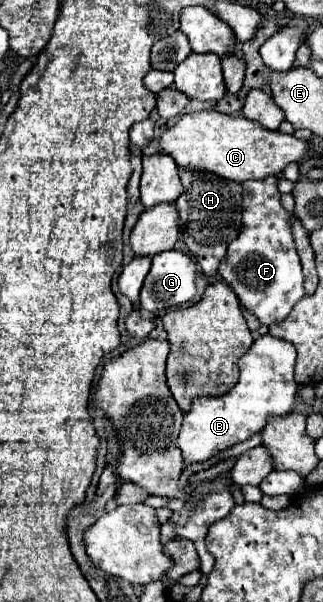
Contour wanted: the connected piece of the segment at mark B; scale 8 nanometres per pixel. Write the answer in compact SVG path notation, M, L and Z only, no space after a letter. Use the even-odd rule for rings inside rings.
M274 336L256 338L252 348L238 362L240 364L238 384L220 398L196 398L190 412L184 414L182 430L176 444L182 450L186 466L208 460L218 452L242 440L248 440L250 436L262 430L270 414L282 416L292 412L298 388L298 384L294 382L294 362L296 362L294 344Z

